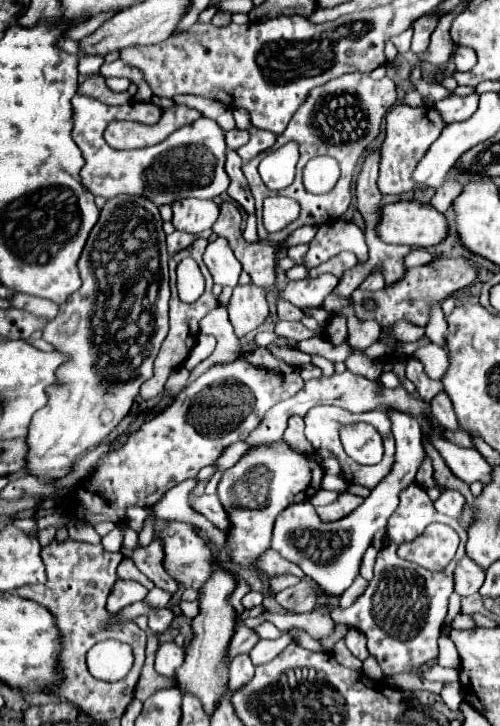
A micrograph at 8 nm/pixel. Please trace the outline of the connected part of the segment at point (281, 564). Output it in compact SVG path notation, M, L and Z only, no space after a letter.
M273 550L265 552L265 556L261 556L261 560L257 562L257 568L259 568L263 574L269 574L269 576L279 576L279 574L295 574L295 576L299 576L299 578L305 576L303 570L301 570L297 564L281 558L281 556L279 556L277 552L273 552Z

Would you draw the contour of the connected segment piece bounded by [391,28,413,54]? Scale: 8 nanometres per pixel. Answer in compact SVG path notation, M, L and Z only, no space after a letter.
M409 28L409 30L405 30L403 34L395 36L391 42L397 46L397 50L399 50L401 54L405 54L405 52L409 52L409 46L411 46L411 36L413 36L413 30Z

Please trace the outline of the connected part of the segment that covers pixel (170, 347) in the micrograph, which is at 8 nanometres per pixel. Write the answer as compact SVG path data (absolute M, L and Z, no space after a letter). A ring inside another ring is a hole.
M197 238L189 248L185 248L185 250L181 250L181 252L177 252L175 256L171 256L169 260L169 277L170 277L170 290L171 297L169 301L169 328L167 338L165 338L165 342L163 342L163 346L161 346L161 350L159 350L159 356L157 356L157 360L155 360L155 376L151 378L151 380L147 380L143 386L141 386L141 398L143 400L149 400L149 398L155 398L157 394L161 394L163 392L163 386L165 386L165 382L167 382L167 378L169 378L169 374L179 366L179 364L183 364L183 360L189 356L189 352L191 352L191 348L193 348L193 344L197 342L197 334L199 334L199 320L207 314L207 312L211 312L213 308L217 308L219 302L216 297L214 297L212 293L212 288L214 285L212 276L209 276L209 270L205 268L205 264L203 264L203 252L205 252L205 246L207 246L207 240L203 240L203 238ZM183 258L193 258L197 264L199 264L199 268L201 268L201 272L203 272L203 276L205 276L205 294L201 295L199 300L195 300L193 303L181 302L179 300L179 296L177 296L177 287L176 287L176 278L175 278L175 268L177 268L177 264L183 260Z

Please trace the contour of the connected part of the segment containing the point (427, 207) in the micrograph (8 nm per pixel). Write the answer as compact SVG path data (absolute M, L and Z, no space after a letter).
M403 200L403 202L387 204L383 208L381 224L377 226L377 232L383 238L383 242L387 242L387 244L405 244L411 248L433 248L447 238L449 224L447 224L445 216L441 212L437 212L431 204Z

